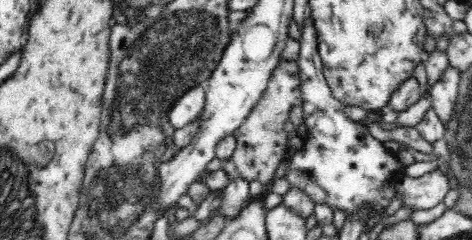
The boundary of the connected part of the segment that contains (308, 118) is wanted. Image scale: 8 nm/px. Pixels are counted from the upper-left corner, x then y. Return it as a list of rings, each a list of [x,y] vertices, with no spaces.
[[[308,17],[304,29],[301,32],[300,51],[297,64],[299,67],[299,78],[301,88],[301,108],[303,109],[304,124],[308,131],[308,139],[303,141],[302,149],[298,149],[288,160],[285,174],[282,178],[288,183],[288,188],[302,191],[310,197],[316,205],[326,205],[332,211],[342,211],[348,218],[363,216],[366,224],[375,214],[385,214],[386,208],[396,196],[395,184],[403,177],[404,166],[398,159],[397,154],[389,152],[382,142],[373,138],[367,126],[354,122],[346,117],[345,106],[334,97],[331,88],[327,84],[323,63],[318,54],[318,41],[316,31],[312,25],[312,19]]]

